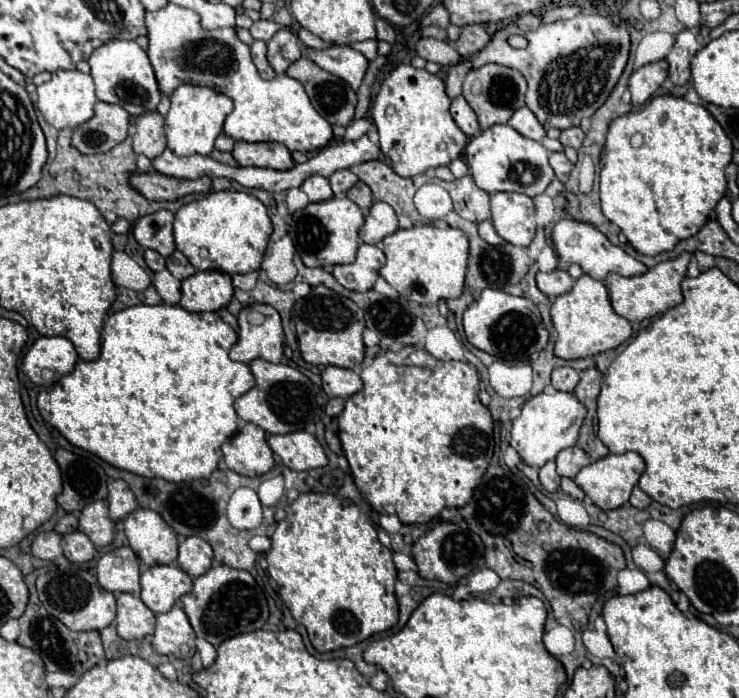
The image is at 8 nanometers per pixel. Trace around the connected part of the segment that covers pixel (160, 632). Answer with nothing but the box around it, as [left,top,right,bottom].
[152,603,196,659]

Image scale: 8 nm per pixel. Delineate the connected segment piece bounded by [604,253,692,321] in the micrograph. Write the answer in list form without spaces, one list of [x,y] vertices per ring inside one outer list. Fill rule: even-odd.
[[[682,253],[682,255],[676,257],[674,261],[658,263],[658,265],[654,265],[652,269],[648,269],[646,273],[636,275],[636,277],[622,277],[622,275],[610,273],[604,283],[606,283],[608,291],[610,291],[610,299],[612,299],[614,311],[616,311],[618,315],[626,317],[628,321],[642,321],[642,319],[656,317],[656,315],[664,313],[666,309],[670,309],[670,307],[674,307],[674,305],[680,305],[680,303],[684,301],[680,283],[682,283],[682,279],[684,279],[684,275],[686,275],[690,257],[692,257],[690,253]]]

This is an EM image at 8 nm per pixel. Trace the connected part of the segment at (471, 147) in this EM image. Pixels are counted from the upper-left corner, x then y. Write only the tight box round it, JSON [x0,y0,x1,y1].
[466,125,554,197]

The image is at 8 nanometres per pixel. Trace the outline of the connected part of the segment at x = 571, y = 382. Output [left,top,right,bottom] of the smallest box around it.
[552,367,580,391]

